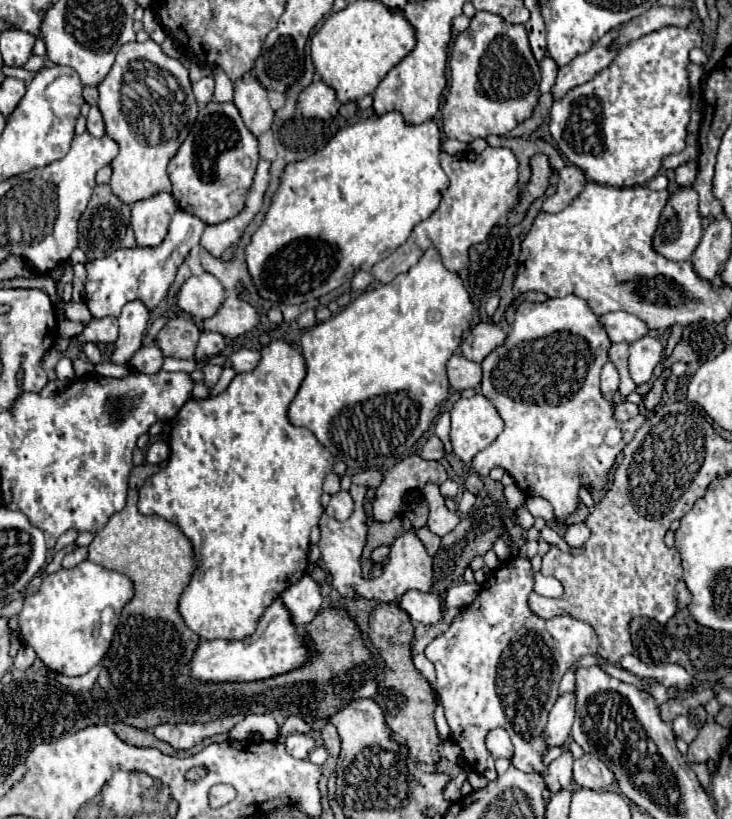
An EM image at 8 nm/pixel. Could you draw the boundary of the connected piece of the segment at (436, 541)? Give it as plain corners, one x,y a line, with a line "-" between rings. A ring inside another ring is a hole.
421,528
421,530
415,530
417,532
417,536
423,540
423,544
425,544
425,548
427,548
427,552
431,552
431,554
435,554
437,550
439,550
439,544
441,544
441,538
439,536
435,536
429,528

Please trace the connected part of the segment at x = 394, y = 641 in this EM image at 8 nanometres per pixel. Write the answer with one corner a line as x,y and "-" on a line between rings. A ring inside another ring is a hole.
379,604
369,618
369,638
373,646
385,656
385,680
379,684
379,694
375,700
383,708
387,716
387,724
399,740
399,744
407,744
411,758
423,764
437,764
439,762
439,744
441,736
437,732
433,712
435,712
435,690
431,688
429,680
415,668
411,646
413,646
413,626
407,612
403,612
395,604
-
409,620
409,630
403,626

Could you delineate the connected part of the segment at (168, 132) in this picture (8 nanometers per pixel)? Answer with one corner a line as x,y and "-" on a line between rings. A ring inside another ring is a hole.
153,40
127,42
119,50
107,78
99,84
99,110
105,118
107,136
111,136
119,144
119,156
111,162
113,176
109,180
109,186
113,194
119,196
125,204
135,204
137,200
147,200
155,194
171,192
167,164
177,154
179,146
183,144
197,120
197,104
191,92
187,68
179,60
165,56
161,52
161,46

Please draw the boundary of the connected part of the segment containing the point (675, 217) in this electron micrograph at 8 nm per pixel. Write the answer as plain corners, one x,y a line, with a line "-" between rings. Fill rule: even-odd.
685,186
677,194
673,194
667,206
663,208
663,216
655,232
655,250
673,262
683,262
691,258
701,236
703,236
703,218
699,214
699,194
695,192
693,186

